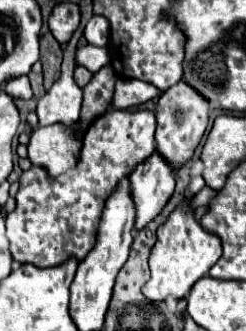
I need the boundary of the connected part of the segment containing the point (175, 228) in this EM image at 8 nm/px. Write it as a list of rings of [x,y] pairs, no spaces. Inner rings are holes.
[[[183,201],[173,211],[173,217],[169,217],[169,221],[161,227],[163,229],[157,231],[157,243],[151,249],[151,279],[143,285],[143,295],[149,301],[165,301],[167,297],[179,301],[187,297],[195,281],[205,277],[211,265],[221,257],[221,243],[217,241],[217,237],[213,237],[213,233],[201,229],[201,225],[193,219],[191,201]]]

